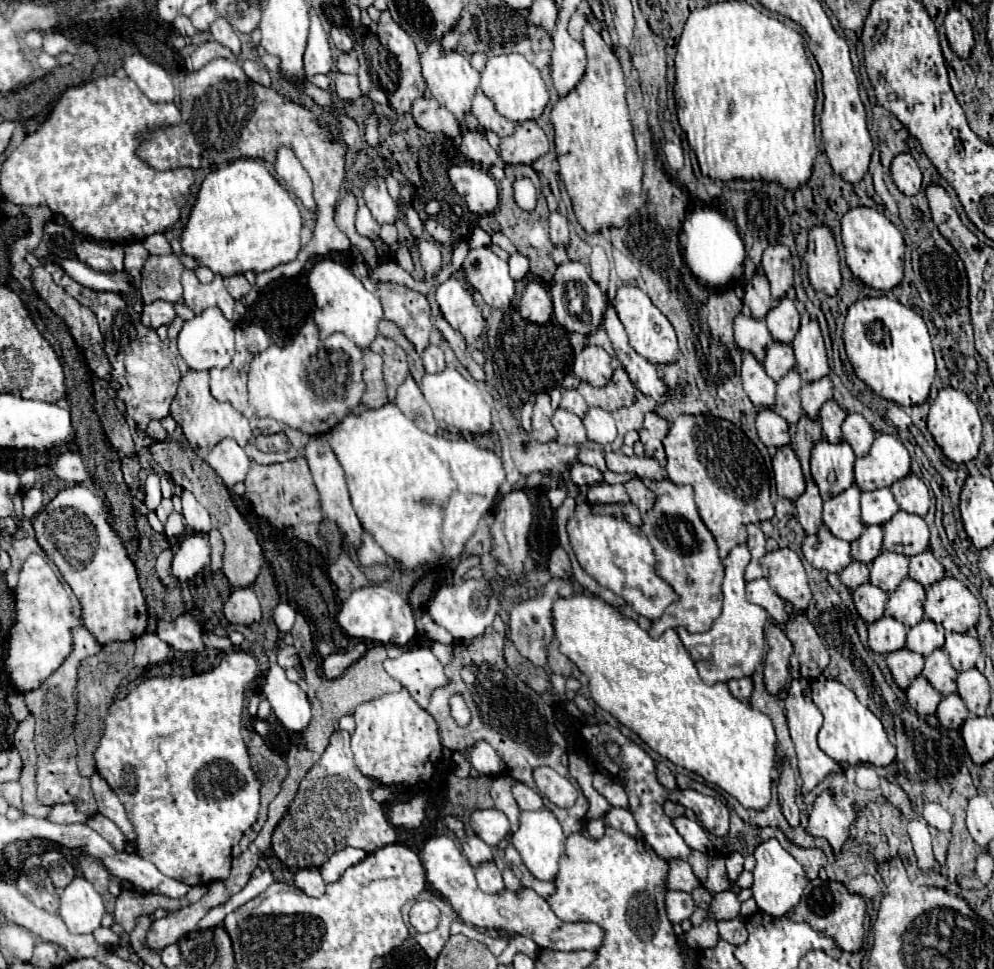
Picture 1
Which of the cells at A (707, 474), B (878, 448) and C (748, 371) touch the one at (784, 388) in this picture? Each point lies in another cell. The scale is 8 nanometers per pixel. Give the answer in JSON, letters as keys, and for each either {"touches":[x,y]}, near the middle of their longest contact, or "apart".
{"A":"apart","B":"apart","C":{"touches":[775,394]}}

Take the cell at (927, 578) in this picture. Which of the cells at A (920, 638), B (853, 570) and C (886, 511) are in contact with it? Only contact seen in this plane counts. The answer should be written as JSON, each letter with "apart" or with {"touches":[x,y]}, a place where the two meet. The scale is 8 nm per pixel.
{"A":"apart","B":"apart","C":"apart"}

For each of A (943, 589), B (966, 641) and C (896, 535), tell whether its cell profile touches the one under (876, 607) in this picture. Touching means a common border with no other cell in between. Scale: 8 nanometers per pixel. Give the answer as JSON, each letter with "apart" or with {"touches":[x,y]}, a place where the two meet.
{"A":"apart","B":"apart","C":"apart"}

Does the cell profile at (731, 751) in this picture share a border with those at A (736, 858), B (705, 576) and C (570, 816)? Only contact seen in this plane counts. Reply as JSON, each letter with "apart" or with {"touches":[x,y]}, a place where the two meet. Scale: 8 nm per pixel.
{"A":"apart","B":{"touches":[661,634]},"C":"apart"}

